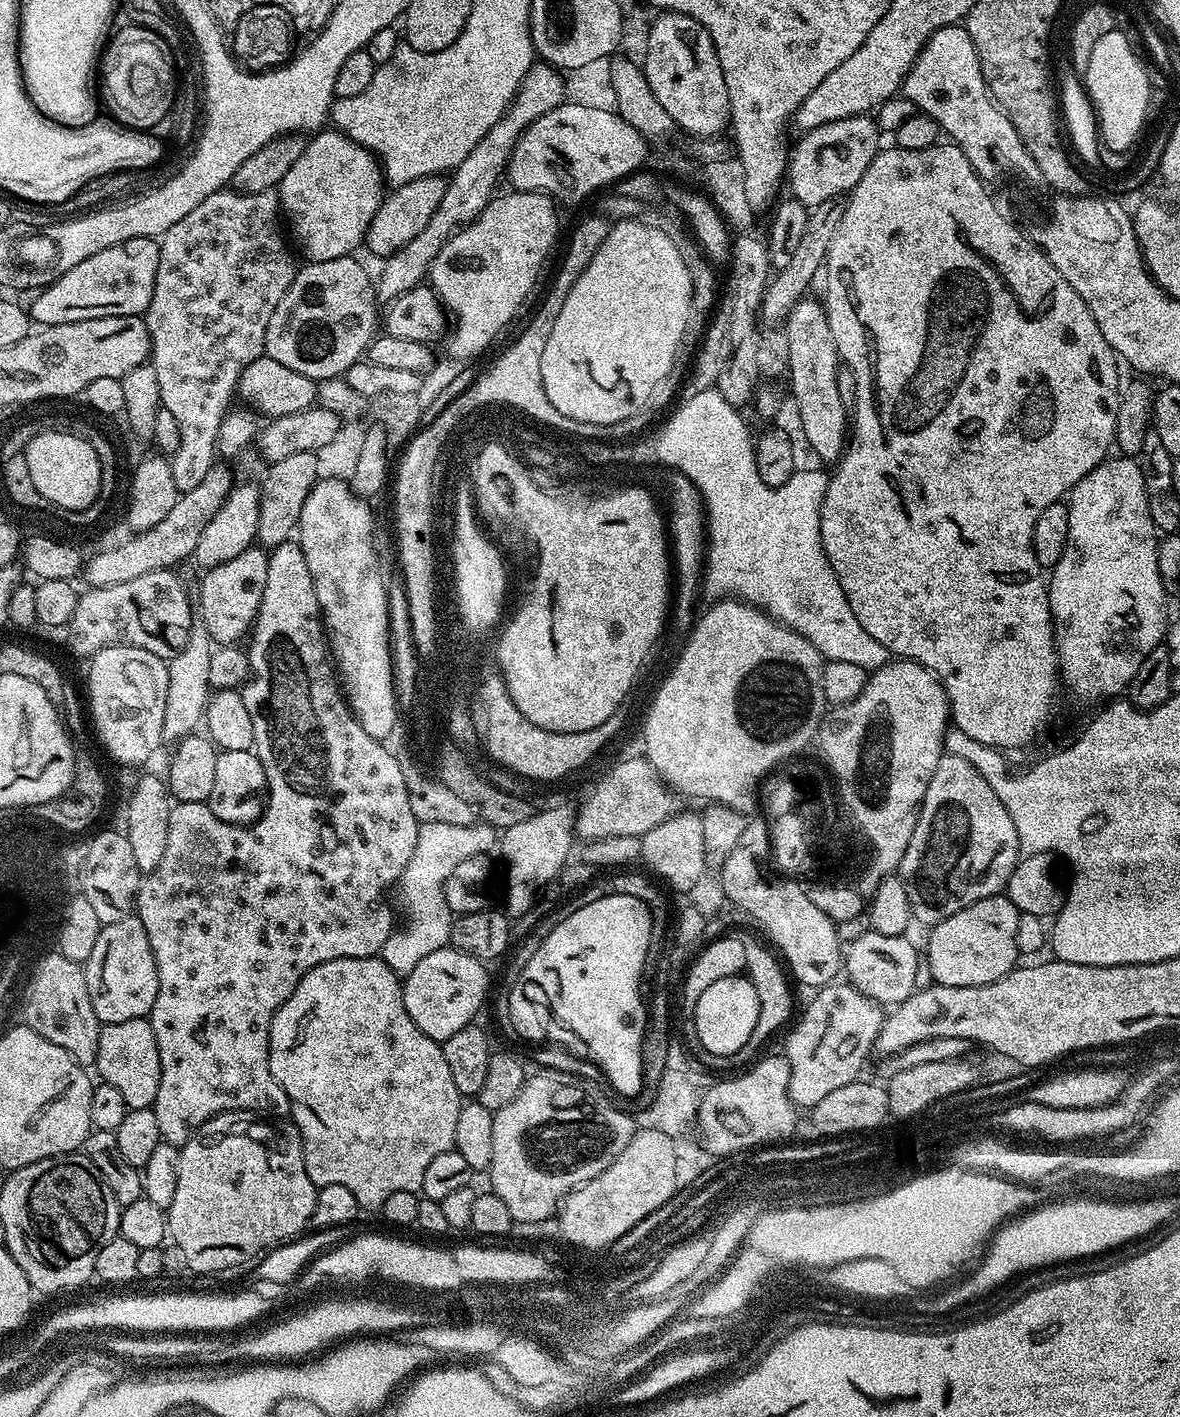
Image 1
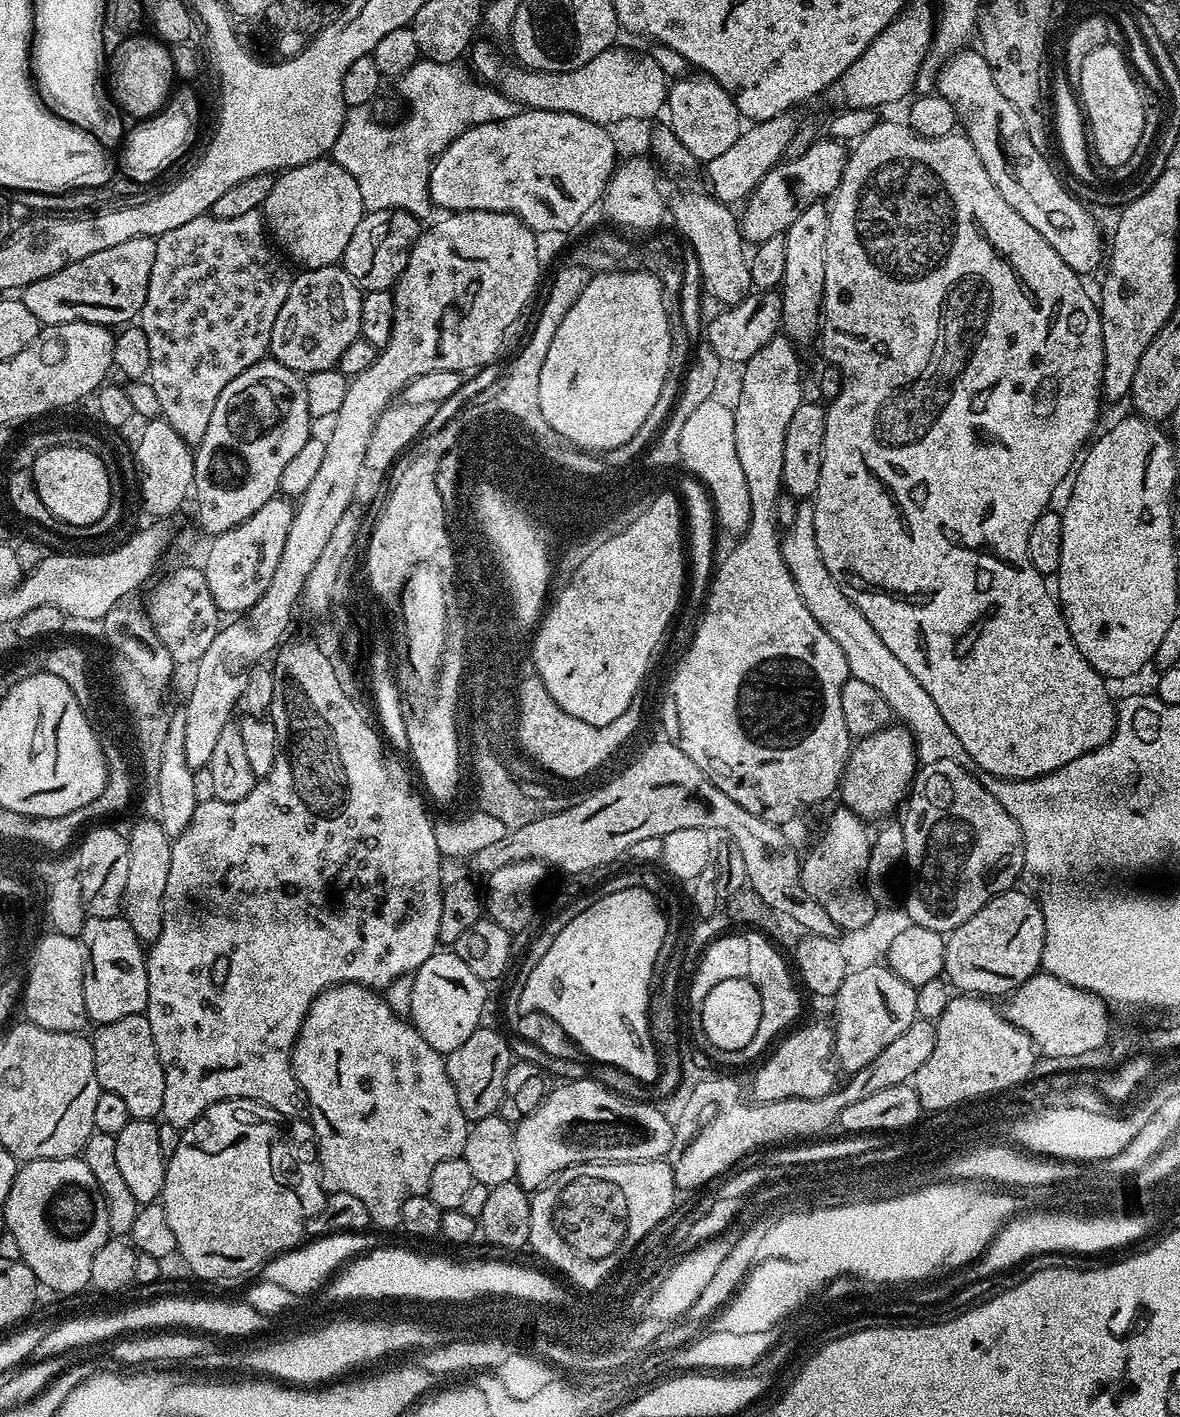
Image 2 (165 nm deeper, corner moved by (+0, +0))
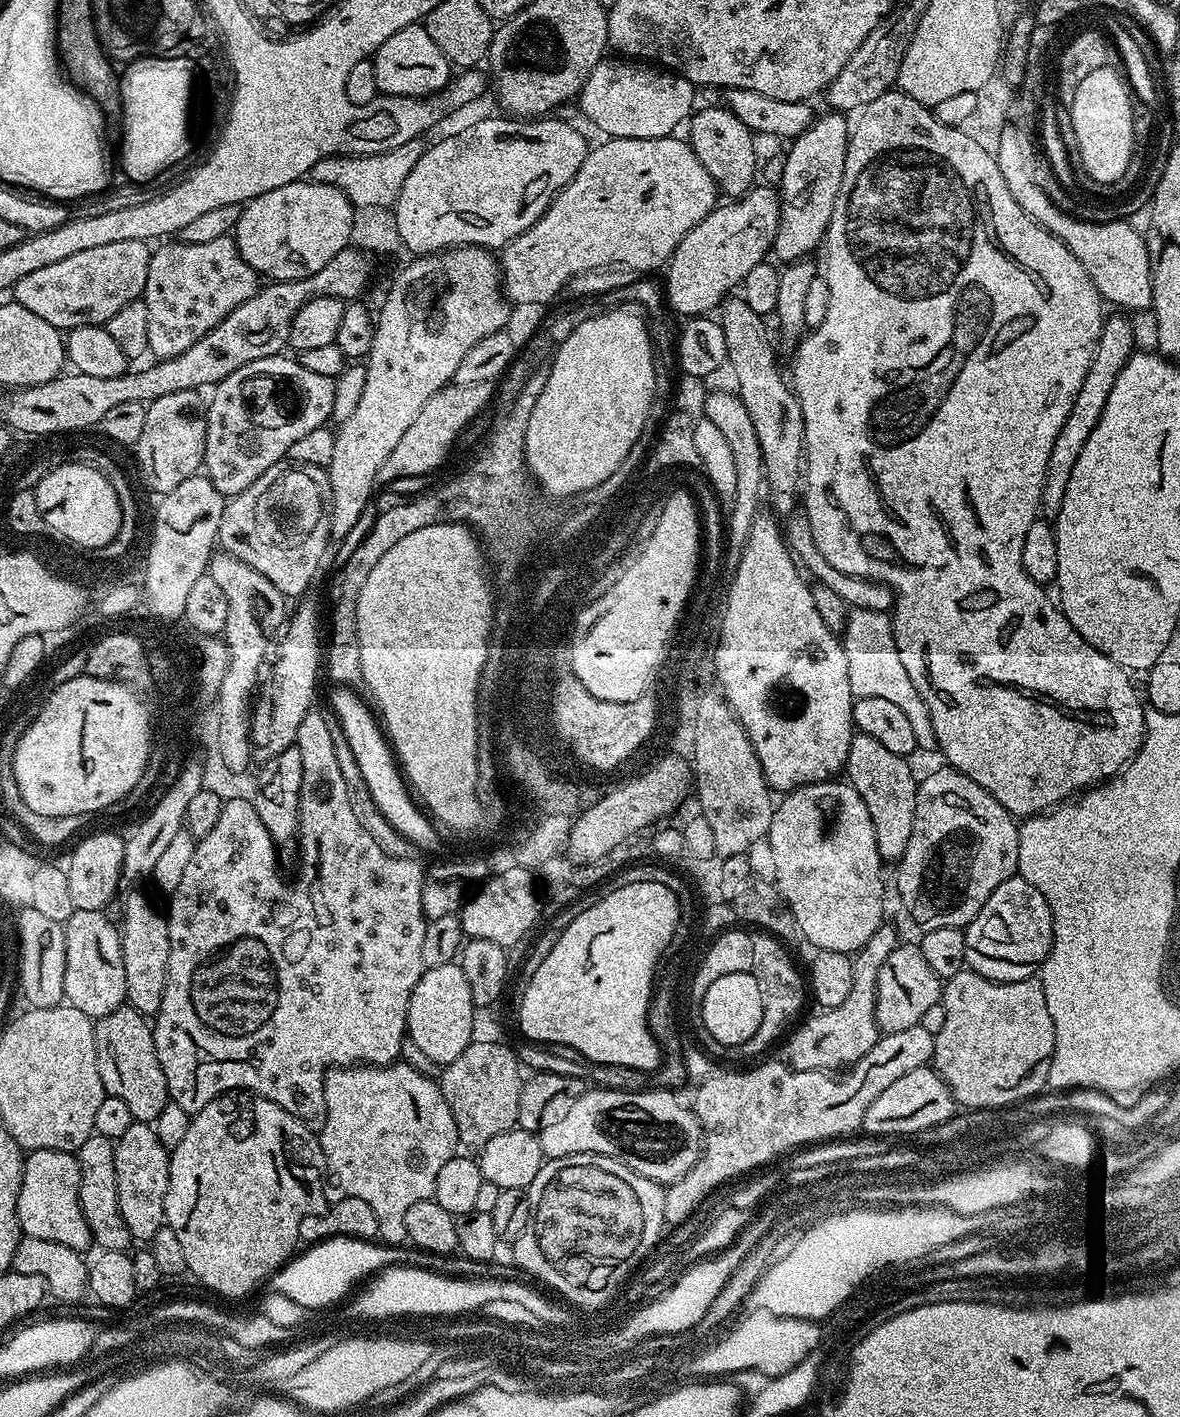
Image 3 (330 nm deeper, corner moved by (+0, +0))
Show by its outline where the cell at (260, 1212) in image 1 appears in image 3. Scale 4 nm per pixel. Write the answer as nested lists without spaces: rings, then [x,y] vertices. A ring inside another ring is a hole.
[[[237,1090],[222,1096],[215,1096],[202,1111],[192,1116],[190,1130],[186,1130],[182,1142],[178,1142],[178,1146],[171,1149],[168,1157],[168,1189],[164,1199],[166,1226],[170,1230],[174,1230],[175,1236],[178,1237],[178,1243],[186,1254],[188,1272],[196,1275],[210,1291],[217,1292],[220,1296],[244,1296],[247,1292],[254,1291],[264,1279],[265,1283],[269,1278],[275,1276],[277,1271],[292,1259],[297,1251],[296,1244],[301,1243],[298,1226],[302,1226],[302,1218],[322,1214],[328,1209],[329,1203],[329,1197],[326,1195],[324,1151],[317,1133],[286,1110],[282,1110],[282,1106],[278,1106],[265,1096],[258,1096],[254,1092]]]

